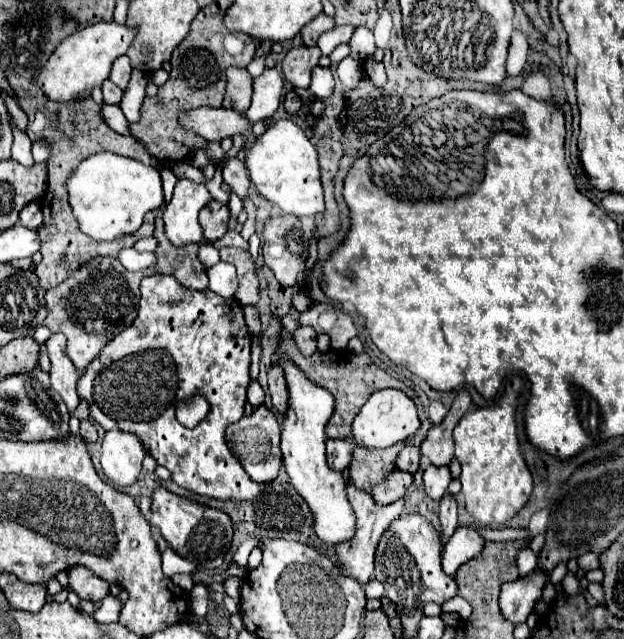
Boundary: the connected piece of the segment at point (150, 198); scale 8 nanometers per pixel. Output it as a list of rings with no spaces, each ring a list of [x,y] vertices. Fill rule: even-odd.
[[[96,153],[96,155],[84,159],[68,181],[68,193],[70,193],[70,205],[80,223],[80,229],[96,241],[112,241],[120,235],[134,233],[142,225],[142,219],[148,211],[154,211],[154,209],[160,209],[166,205],[158,169],[146,167],[140,161],[126,159],[126,157],[114,155],[114,153]]]

